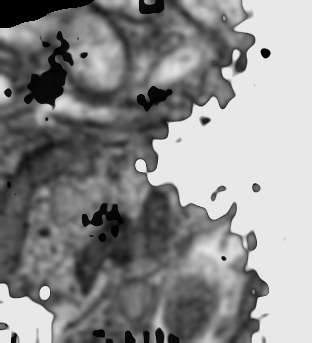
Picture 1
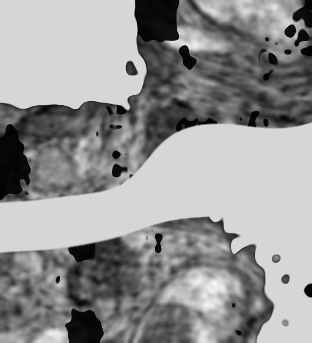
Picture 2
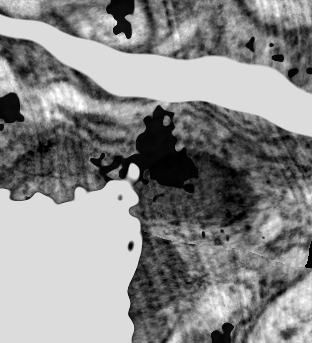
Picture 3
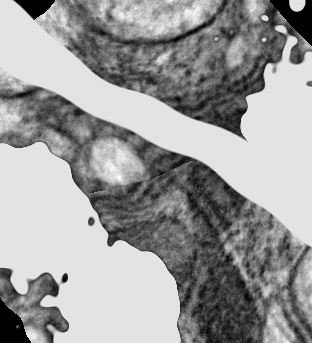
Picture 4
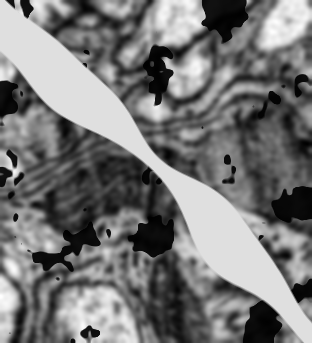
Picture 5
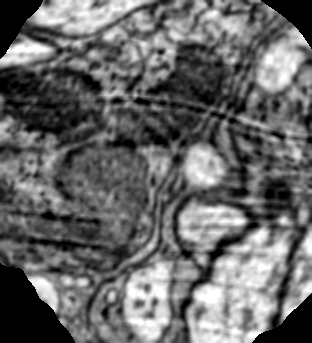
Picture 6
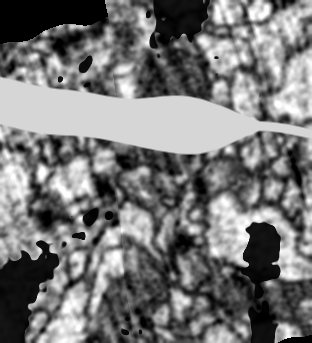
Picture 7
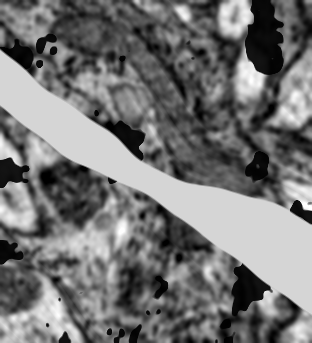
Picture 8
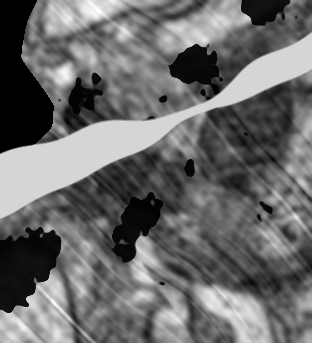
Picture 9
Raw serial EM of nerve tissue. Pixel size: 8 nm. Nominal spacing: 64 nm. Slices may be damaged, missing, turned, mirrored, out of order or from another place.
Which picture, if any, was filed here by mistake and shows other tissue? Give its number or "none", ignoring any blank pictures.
7

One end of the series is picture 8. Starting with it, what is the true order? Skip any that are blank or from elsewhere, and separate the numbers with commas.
8, 2, 1, 3, 9, 4, 6, 5

